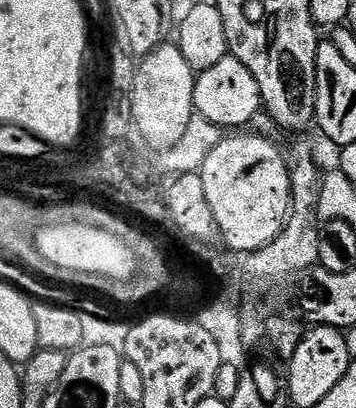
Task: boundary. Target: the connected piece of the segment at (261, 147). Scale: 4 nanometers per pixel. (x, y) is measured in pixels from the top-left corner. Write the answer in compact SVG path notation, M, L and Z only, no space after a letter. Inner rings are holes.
M232 133L212 150L199 169L219 238L224 238L225 245L232 251L247 253L262 249L288 220L288 209L292 206L288 176L290 163L276 145L263 135Z

